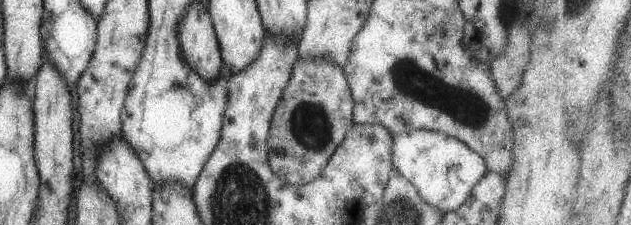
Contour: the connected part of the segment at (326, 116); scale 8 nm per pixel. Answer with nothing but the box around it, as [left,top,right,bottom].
[266,56,353,187]

